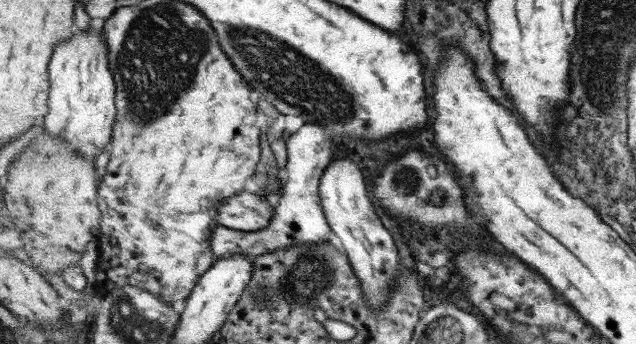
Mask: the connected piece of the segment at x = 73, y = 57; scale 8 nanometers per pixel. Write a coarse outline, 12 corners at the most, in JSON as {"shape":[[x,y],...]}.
{"shape":[[103,22],[62,40],[44,127],[94,159],[113,140],[117,80]]}

